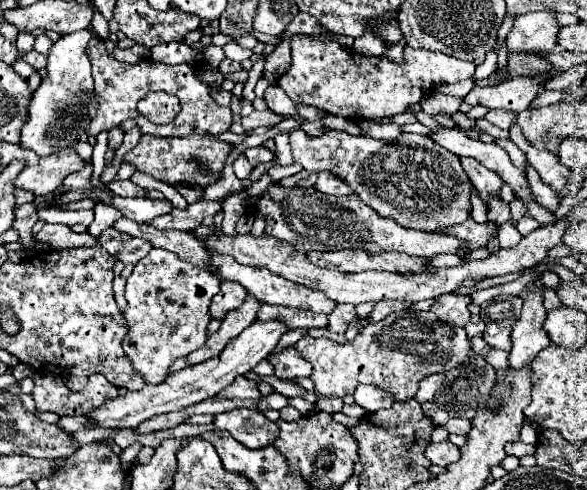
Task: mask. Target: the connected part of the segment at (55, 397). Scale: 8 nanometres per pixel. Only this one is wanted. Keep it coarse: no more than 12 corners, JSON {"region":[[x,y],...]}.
{"region":[[49,371],[33,375],[37,411],[85,415],[115,399],[117,387],[91,375],[71,391]]}

